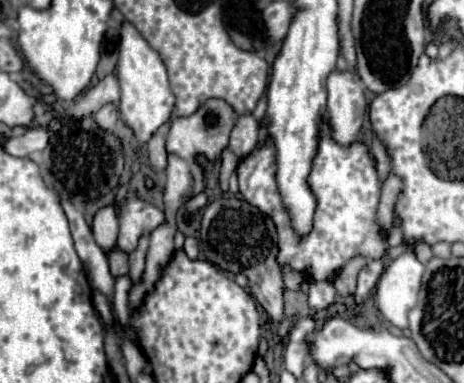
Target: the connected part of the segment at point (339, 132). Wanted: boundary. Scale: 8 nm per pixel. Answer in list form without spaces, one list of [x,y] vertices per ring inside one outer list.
[[[333,71],[327,81],[329,103],[327,119],[331,139],[341,147],[351,147],[361,137],[361,125],[367,115],[367,101],[361,81],[355,81],[349,71]]]

